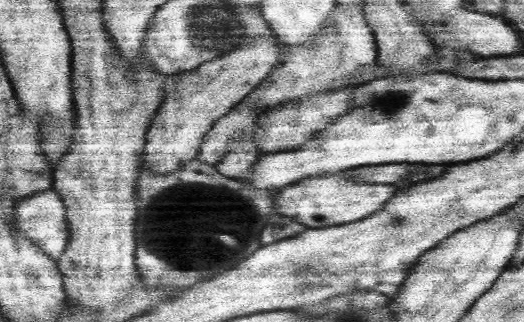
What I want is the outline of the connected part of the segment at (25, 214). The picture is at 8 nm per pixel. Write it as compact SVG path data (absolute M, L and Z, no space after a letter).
M55 191L36 193L17 202L17 228L25 230L29 240L54 260L67 249L69 225L65 221L67 205Z

